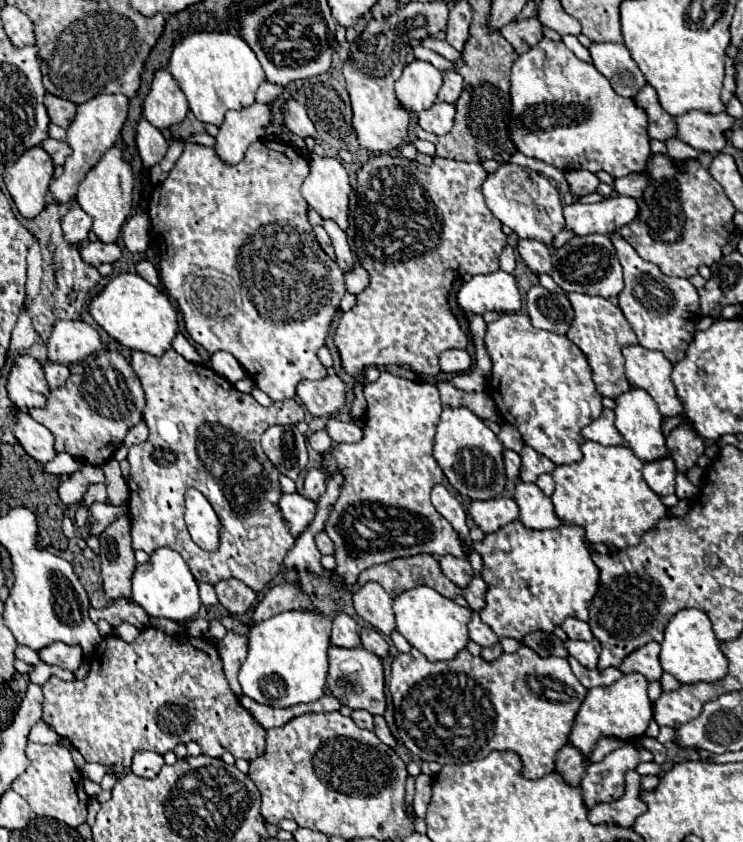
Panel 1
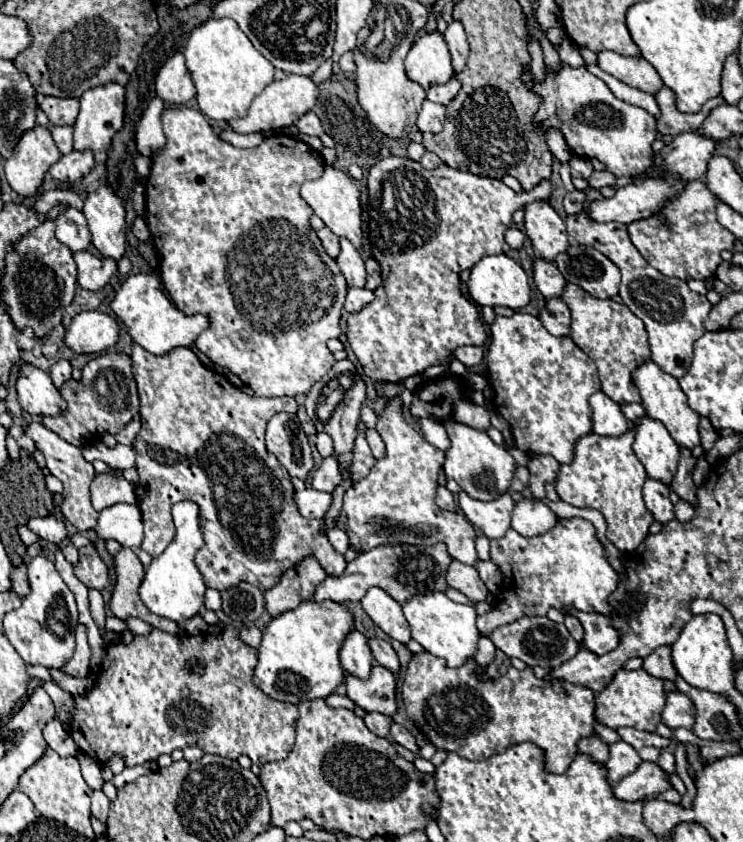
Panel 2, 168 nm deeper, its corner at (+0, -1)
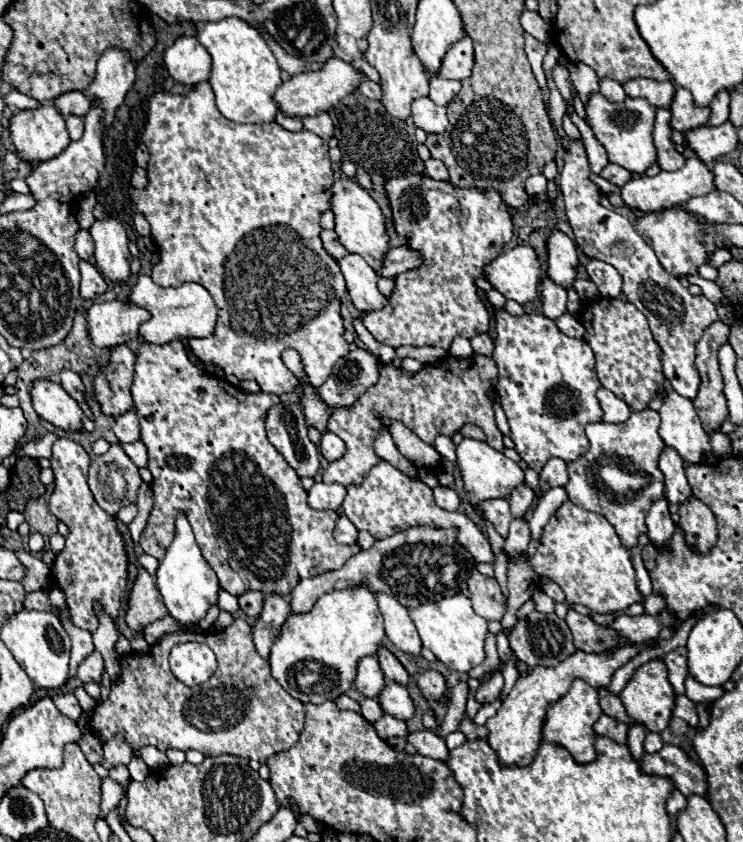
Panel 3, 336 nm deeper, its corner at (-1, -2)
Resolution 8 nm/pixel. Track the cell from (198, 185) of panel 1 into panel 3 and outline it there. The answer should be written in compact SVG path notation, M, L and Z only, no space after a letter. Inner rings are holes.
M208 83L196 85L188 95L168 95L168 93L158 93L150 99L150 113L146 121L146 131L142 135L142 143L150 151L150 161L148 161L148 185L142 191L132 191L132 201L136 209L146 217L146 221L152 227L152 237L156 243L156 249L160 253L160 261L152 269L152 279L154 283L162 287L180 287L180 283L200 283L216 301L218 307L218 323L216 329L210 337L192 337L188 341L190 351L204 363L214 363L226 371L226 375L236 375L240 381L252 379L260 385L262 391L266 393L292 393L302 387L302 381L288 371L288 367L282 361L282 353L286 349L296 349L302 357L304 373L306 373L306 383L312 387L320 387L328 375L332 373L332 367L338 359L348 355L348 343L344 339L344 325L340 317L340 301L346 295L344 287L344 277L342 271L332 255L326 253L320 241L320 215L330 209L326 189L334 183L334 173L332 173L332 163L328 159L328 145L314 133L310 131L300 131L300 133L290 133L278 123L262 123L262 125L238 125L228 121L226 117L220 115L220 111L214 105L214 95L212 87Z

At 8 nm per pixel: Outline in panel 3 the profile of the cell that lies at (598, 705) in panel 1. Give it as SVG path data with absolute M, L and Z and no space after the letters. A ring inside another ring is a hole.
M650 661L650 663L640 665L618 697L620 697L628 717L634 723L644 725L646 731L662 733L668 727L668 721L672 717L672 707L674 707L676 693L674 693L672 685L670 685L670 681L666 677L666 665L662 661Z

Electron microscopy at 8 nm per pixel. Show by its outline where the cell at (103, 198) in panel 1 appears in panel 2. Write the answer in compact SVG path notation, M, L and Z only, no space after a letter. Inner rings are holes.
M103 184L103 186L99 186L97 192L93 192L85 198L83 214L87 218L89 232L93 236L93 246L101 252L101 256L113 258L119 262L123 252L125 252L125 208L123 208L123 200L109 186Z

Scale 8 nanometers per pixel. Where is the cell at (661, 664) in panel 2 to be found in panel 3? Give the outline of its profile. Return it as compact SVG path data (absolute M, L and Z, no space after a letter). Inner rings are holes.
M678 647L670 651L664 657L666 669L668 669L668 679L674 687L676 693L684 693L684 681L688 677L688 667L686 667L686 647Z

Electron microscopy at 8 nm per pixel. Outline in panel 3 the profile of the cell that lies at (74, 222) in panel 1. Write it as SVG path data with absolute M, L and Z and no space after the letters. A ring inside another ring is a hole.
M78 229L76 231L76 245L74 245L76 253L80 259L90 259L94 253L94 243L92 243L92 235L86 229Z

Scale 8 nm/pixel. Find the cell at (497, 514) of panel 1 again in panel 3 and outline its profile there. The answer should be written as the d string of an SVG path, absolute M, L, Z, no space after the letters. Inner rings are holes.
M490 499L490 501L478 503L476 511L480 511L484 515L484 519L494 525L494 529L500 533L500 537L508 535L508 525L512 521L508 499Z

